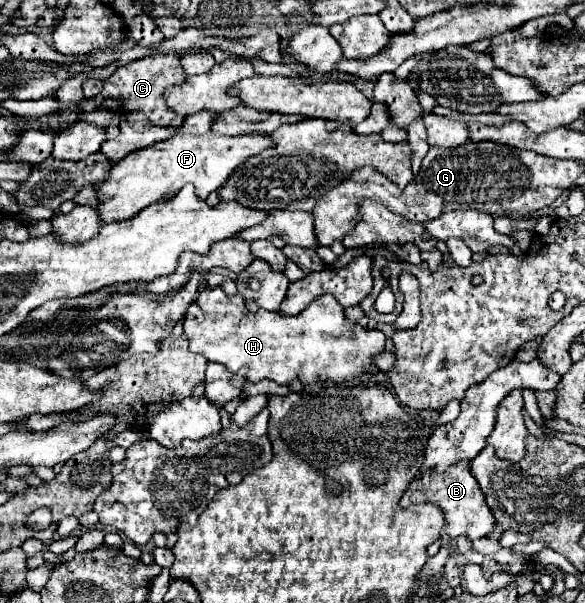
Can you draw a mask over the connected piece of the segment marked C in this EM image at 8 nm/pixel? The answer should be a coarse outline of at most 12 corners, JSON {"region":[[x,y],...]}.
{"region":[[149,55],[119,67],[103,91],[79,105],[145,113],[181,127],[163,91],[187,77],[177,55]]}

